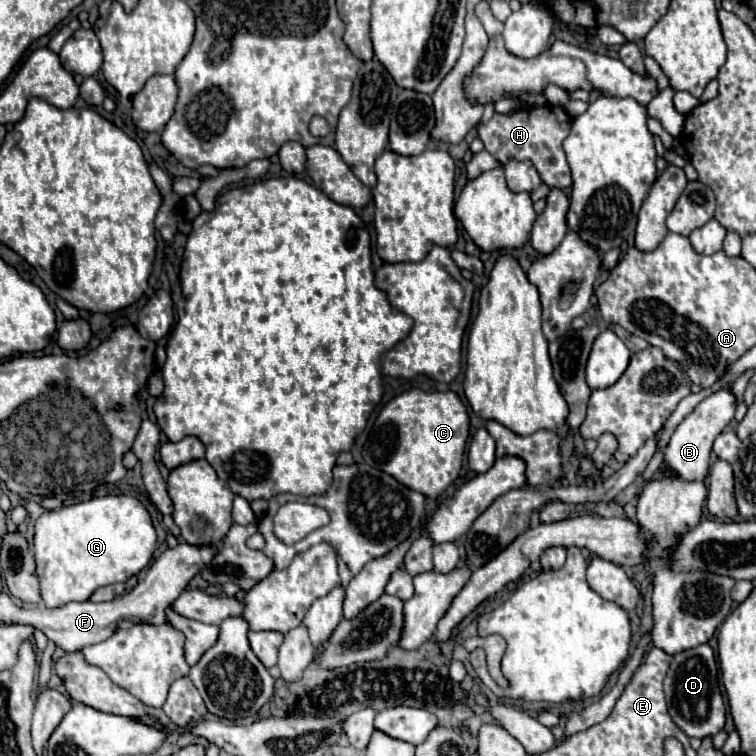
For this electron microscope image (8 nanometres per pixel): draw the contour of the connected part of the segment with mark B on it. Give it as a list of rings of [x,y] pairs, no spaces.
[[[720,390],[706,400],[702,400],[692,414],[688,414],[678,428],[674,430],[666,450],[664,450],[664,470],[670,470],[674,476],[688,482],[704,482],[710,468],[712,458],[712,442],[714,438],[732,422],[734,418],[734,396],[730,390]]]

